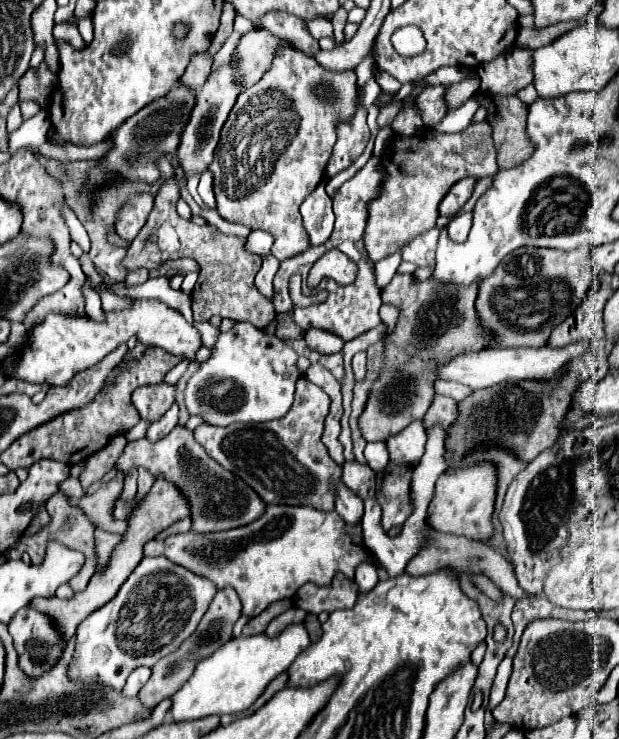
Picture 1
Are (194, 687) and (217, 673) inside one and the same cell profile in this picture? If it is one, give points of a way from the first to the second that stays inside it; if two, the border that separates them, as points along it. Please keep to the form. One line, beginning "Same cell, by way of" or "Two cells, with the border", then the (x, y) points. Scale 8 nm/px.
Same cell, by way of (205, 681)

